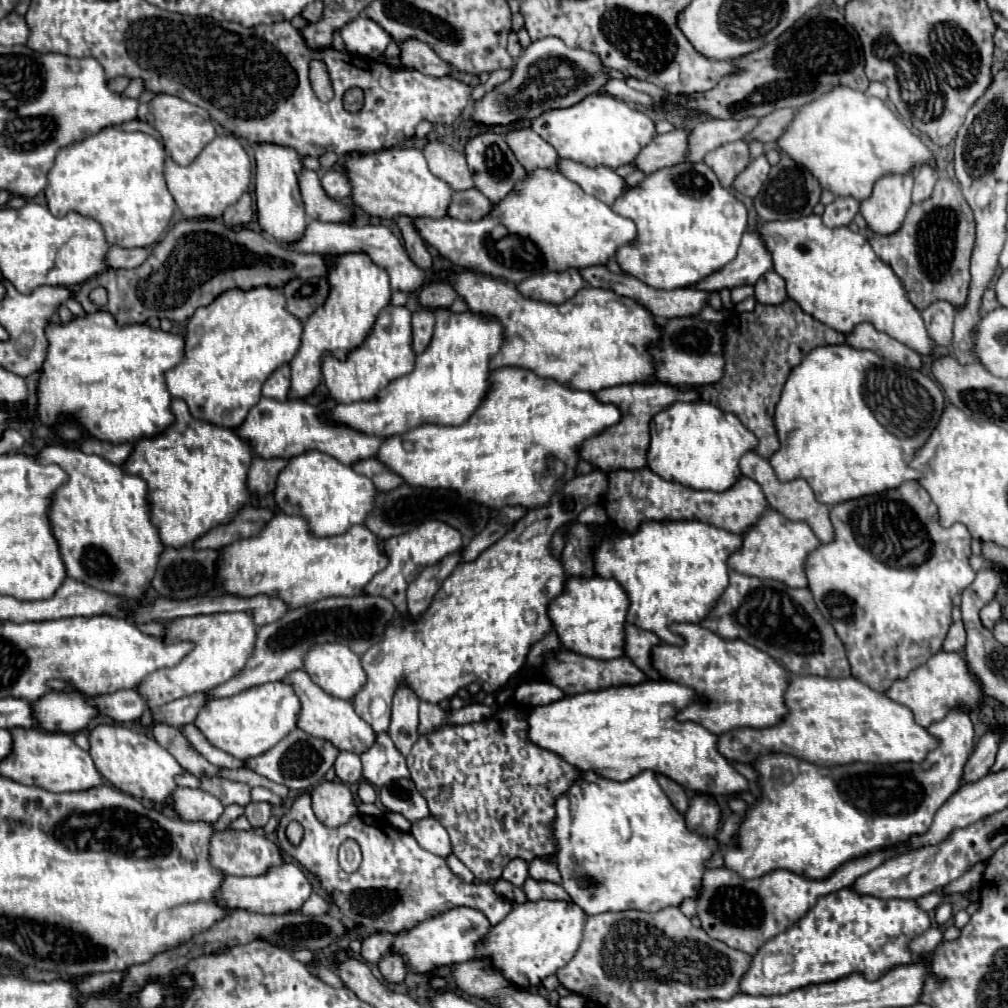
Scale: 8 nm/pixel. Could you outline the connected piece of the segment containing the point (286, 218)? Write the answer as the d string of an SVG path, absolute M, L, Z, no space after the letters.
M261 142L255 146L255 196L257 196L257 220L263 232L275 236L279 244L291 244L301 238L307 226L303 200L299 192L299 170L303 170L303 158L297 150L281 144Z

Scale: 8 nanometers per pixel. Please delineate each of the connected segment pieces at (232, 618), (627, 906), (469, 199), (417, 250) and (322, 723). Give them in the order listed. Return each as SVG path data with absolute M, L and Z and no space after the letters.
M219 612L219 614L197 614L197 616L185 616L169 622L165 640L167 642L179 642L189 638L195 642L193 654L187 654L177 666L157 670L145 682L137 688L149 702L149 708L163 706L171 700L201 692L201 690L211 690L233 676L237 676L243 668L245 662L249 660L253 648L255 648L255 638L257 638L257 624L253 622L251 612Z
M585 772L561 798L555 802L555 840L557 840L557 866L563 876L563 888L575 904L589 916L601 912L643 910L659 912L669 906L681 906L687 898L699 898L705 862L717 850L729 850L715 838L699 836L685 826L683 814L673 810L673 804L661 790L653 772L641 772L625 782L607 780L595 772Z
M477 188L455 192L451 206L449 206L449 216L457 220L481 220L493 210L493 202L485 198Z
M401 216L401 218L397 218L397 226L399 226L401 232L403 232L405 248L407 248L409 256L411 256L411 260L413 260L419 268L429 270L429 268L433 266L433 258L431 258L429 250L425 248L421 236L417 234L417 230L415 230L415 226L413 226L413 218Z
M297 670L297 674L289 674L289 678L283 678L283 682L293 684L293 688L297 690L297 696L301 698L301 718L299 718L299 728L305 730L307 734L315 736L315 738L323 738L329 740L337 750L349 750L355 754L363 754L377 738L375 730L355 712L353 704L333 698L331 694L323 692L311 678L307 672Z

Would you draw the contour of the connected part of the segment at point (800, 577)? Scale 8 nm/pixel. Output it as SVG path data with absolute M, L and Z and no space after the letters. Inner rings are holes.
M767 510L767 514L745 532L743 548L729 558L729 568L745 576L783 582L789 588L807 588L807 574L805 574L807 558L819 546L821 546L819 538L805 522L789 522L775 510Z

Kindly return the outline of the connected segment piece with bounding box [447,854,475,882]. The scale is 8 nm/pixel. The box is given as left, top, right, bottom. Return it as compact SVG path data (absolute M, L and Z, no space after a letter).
M449 854L447 856L447 866L451 868L451 872L455 874L455 876L459 876L463 882L473 882L473 872L457 858L457 856L453 856L453 854Z

